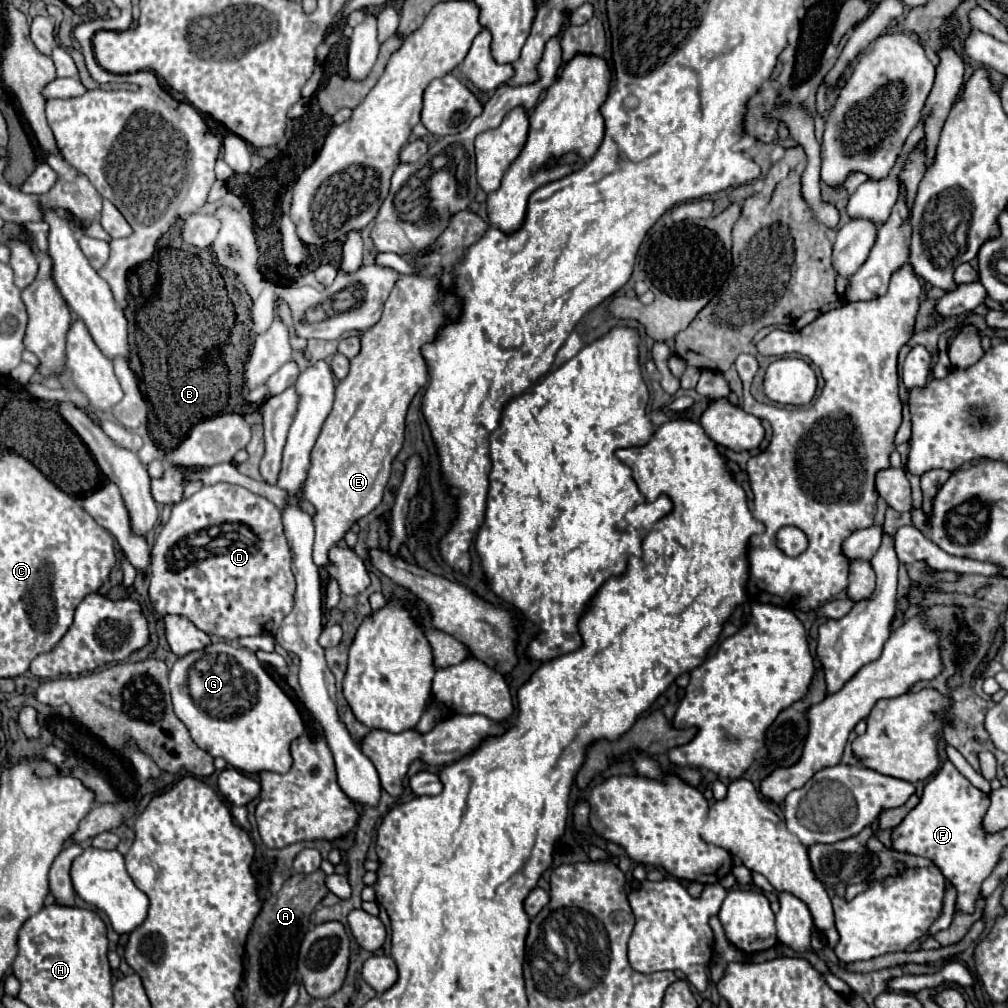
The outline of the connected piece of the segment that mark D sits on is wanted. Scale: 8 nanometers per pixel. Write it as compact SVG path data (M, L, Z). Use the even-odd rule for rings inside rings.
M216 483L172 505L172 515L152 547L148 597L162 619L164 615L184 615L208 635L222 639L240 639L246 635L274 637L276 627L280 627L282 619L294 607L296 581L290 563L292 555L282 531L280 509L240 485ZM224 523L230 523L230 531L218 531Z

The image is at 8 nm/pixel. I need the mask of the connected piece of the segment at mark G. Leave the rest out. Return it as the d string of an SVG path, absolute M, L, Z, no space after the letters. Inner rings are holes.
M212 643L202 651L192 651L180 657L170 671L170 691L176 715L188 727L194 743L212 757L224 757L228 765L244 773L258 773L264 769L286 773L290 769L290 743L304 735L304 723L296 705L264 671L262 663L250 649L230 643Z

